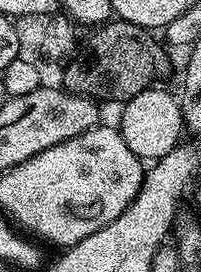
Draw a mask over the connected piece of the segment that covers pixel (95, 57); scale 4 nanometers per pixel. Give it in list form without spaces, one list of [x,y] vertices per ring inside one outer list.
[[[114,18],[93,32],[88,42],[83,43],[63,67],[60,82],[65,91],[102,102],[112,99],[117,104],[124,104],[169,74],[171,53],[161,41],[156,42],[147,29]]]

